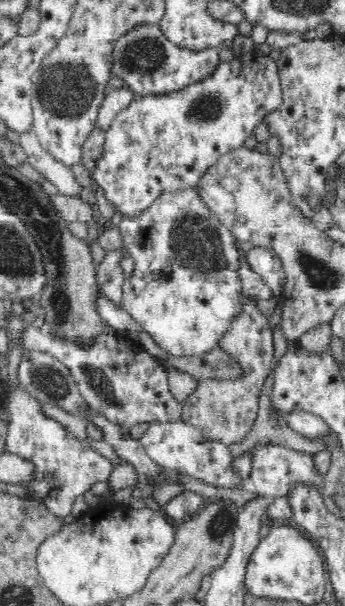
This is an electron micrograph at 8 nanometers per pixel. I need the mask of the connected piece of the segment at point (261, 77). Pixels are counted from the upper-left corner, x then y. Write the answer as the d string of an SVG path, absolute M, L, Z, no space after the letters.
M253 50L235 55L230 61L219 61L207 79L191 83L178 92L135 95L126 110L114 115L110 128L105 132L102 157L91 171L91 177L104 191L104 197L114 205L116 212L136 216L150 207L164 189L196 189L204 171L220 156L241 148L248 137L255 135L255 128L263 121L262 117L281 107L282 101L277 63L270 56L259 55Z

